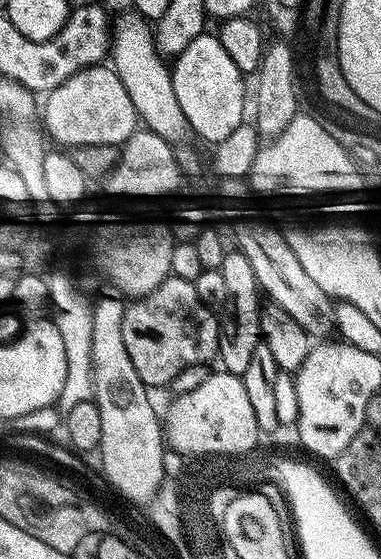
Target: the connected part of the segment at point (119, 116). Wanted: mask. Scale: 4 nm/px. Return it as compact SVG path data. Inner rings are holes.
M111 65L88 66L79 70L53 90L42 102L42 125L47 137L61 142L61 147L119 146L123 147L138 129L138 115L130 94Z

